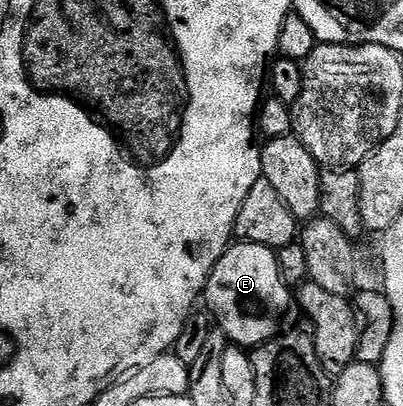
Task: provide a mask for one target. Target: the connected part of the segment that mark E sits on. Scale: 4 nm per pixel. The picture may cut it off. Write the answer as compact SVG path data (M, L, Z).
M243 242L233 243L224 251L208 275L208 287L202 296L205 301L208 299L207 311L219 331L233 345L245 350L255 350L280 335L288 311L294 308L294 292L282 278L276 252L266 246Z

